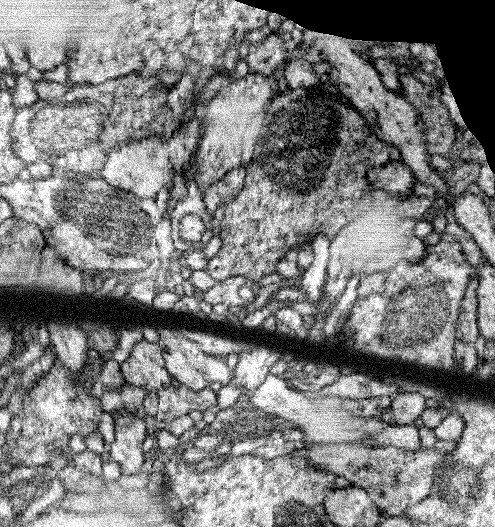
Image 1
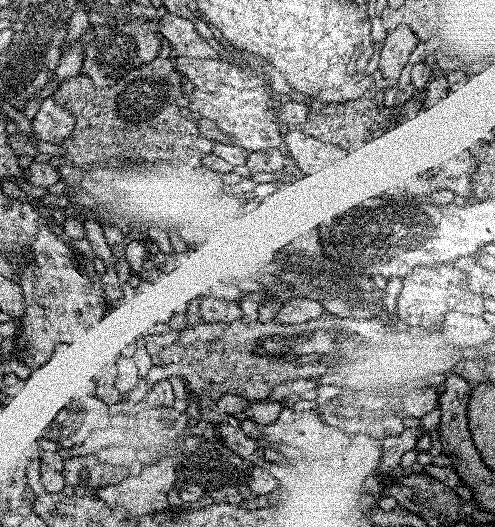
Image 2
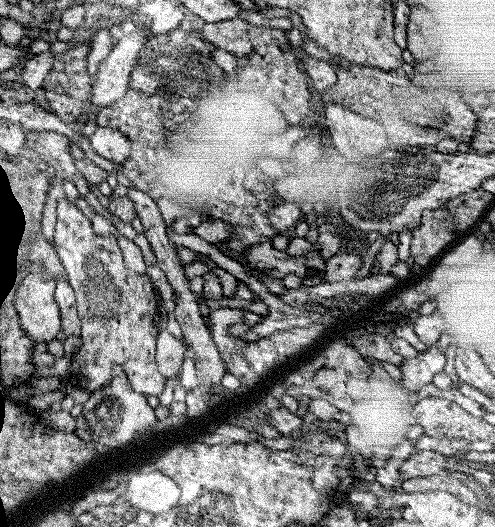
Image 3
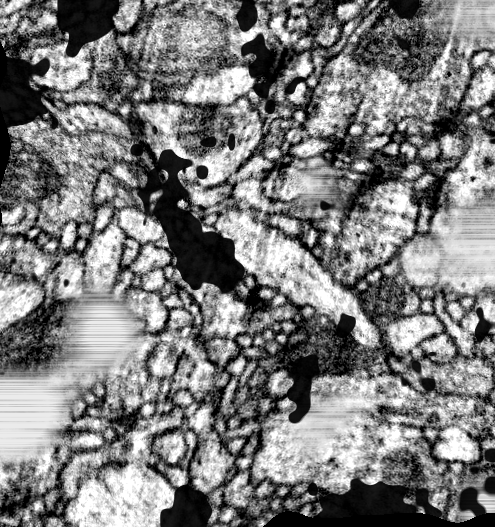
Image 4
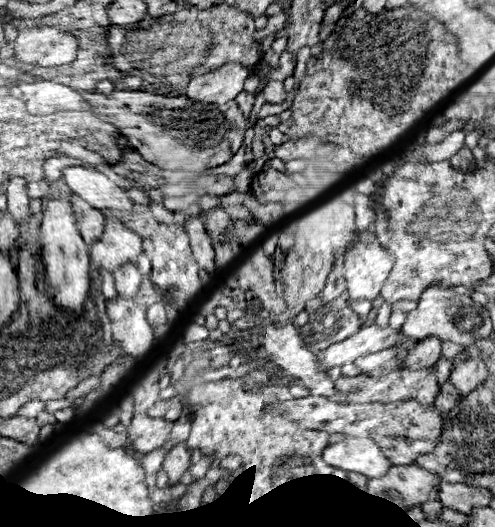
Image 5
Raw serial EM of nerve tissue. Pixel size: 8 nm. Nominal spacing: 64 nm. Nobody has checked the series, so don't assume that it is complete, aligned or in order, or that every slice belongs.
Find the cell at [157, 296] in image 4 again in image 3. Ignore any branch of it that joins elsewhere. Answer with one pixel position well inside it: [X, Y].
[418, 372]

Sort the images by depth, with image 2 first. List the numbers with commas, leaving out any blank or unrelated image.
2, 3, 1, 5, 4

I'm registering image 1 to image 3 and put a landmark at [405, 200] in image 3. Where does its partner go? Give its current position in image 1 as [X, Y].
[86, 234]

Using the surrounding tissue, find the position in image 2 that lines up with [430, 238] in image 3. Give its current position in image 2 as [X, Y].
[420, 293]

